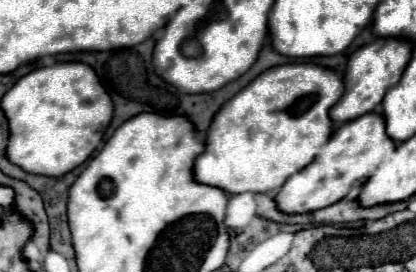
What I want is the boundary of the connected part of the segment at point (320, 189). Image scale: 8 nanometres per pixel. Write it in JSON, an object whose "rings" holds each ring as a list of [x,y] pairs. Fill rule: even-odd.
{"rings":[[[368,113],[354,121],[334,125],[330,143],[338,149],[322,149],[310,165],[288,177],[286,183],[278,189],[274,195],[278,211],[286,215],[310,213],[340,201],[346,197],[350,187],[360,187],[366,181],[368,171],[378,167],[384,159],[392,157],[396,149],[396,145],[390,145],[390,141],[386,141],[386,133],[382,133],[382,117],[378,117],[378,113]]]}

